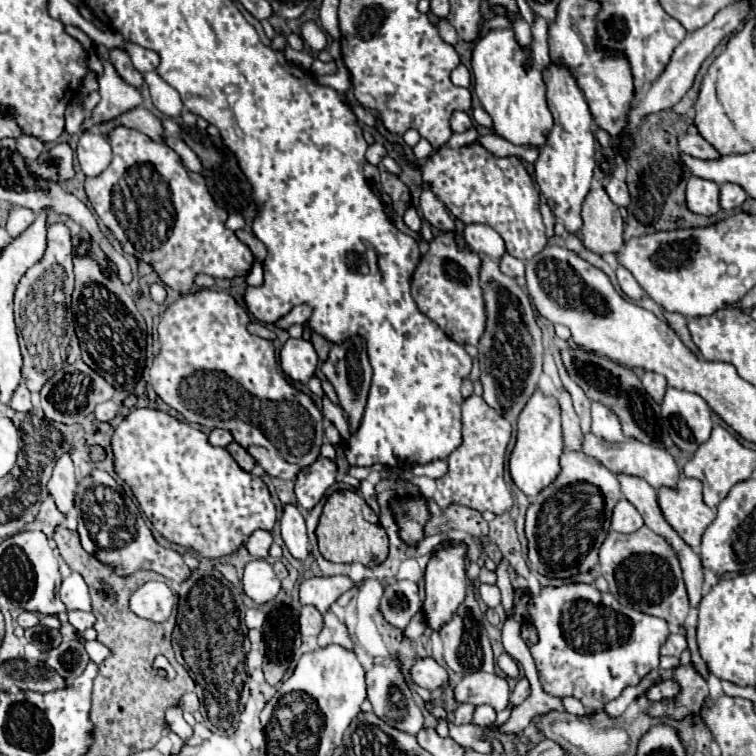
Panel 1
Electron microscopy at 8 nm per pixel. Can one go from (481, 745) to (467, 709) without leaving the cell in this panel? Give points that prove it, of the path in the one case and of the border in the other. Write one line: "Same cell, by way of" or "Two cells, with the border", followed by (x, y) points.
Two cells, with the border (451, 714), (453, 723), (456, 723), (457, 725), (473, 723)

